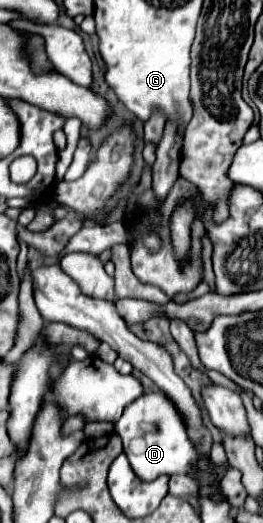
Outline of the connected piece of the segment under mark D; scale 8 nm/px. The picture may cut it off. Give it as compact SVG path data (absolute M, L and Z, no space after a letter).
M163 393L141 395L135 403L123 411L121 419L115 423L113 431L123 441L123 453L127 455L135 475L143 481L157 479L159 475L187 473L191 467L199 465L199 455L187 437L187 429L175 409L175 405Z

